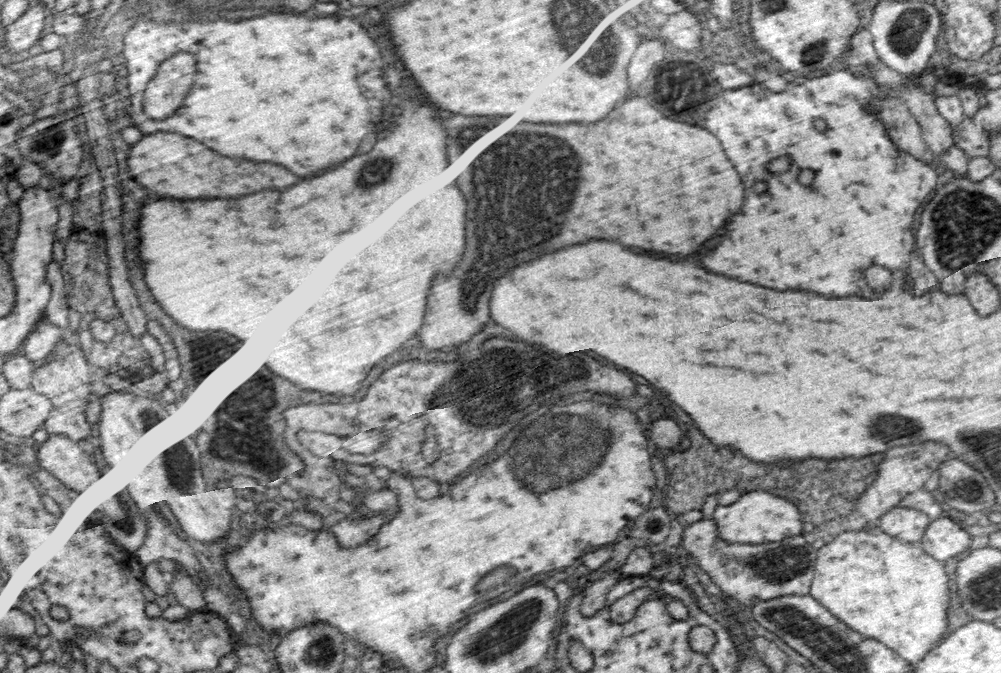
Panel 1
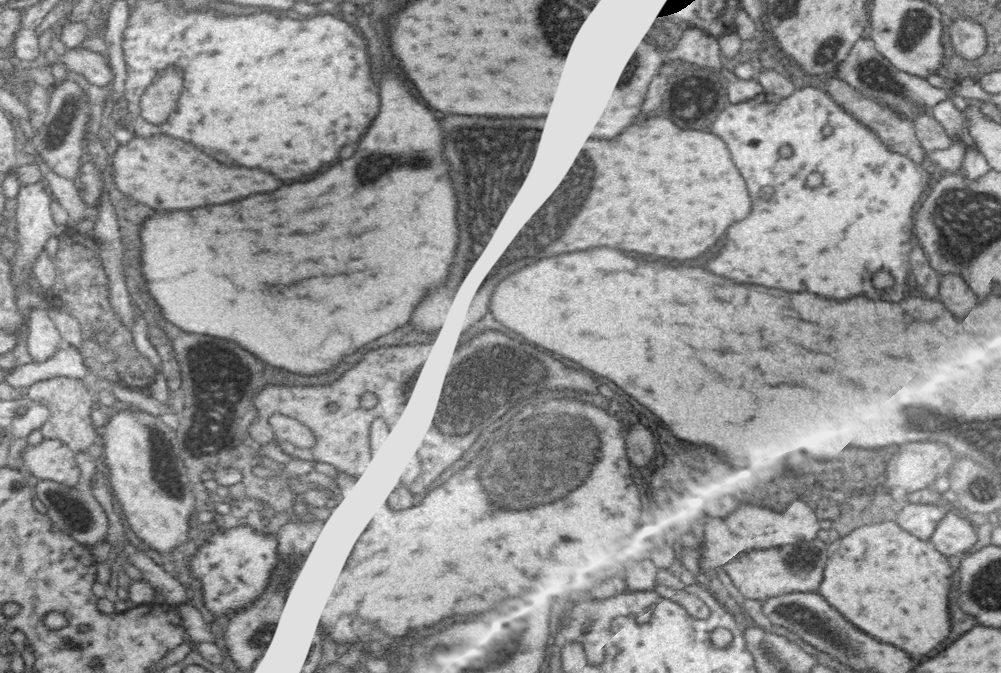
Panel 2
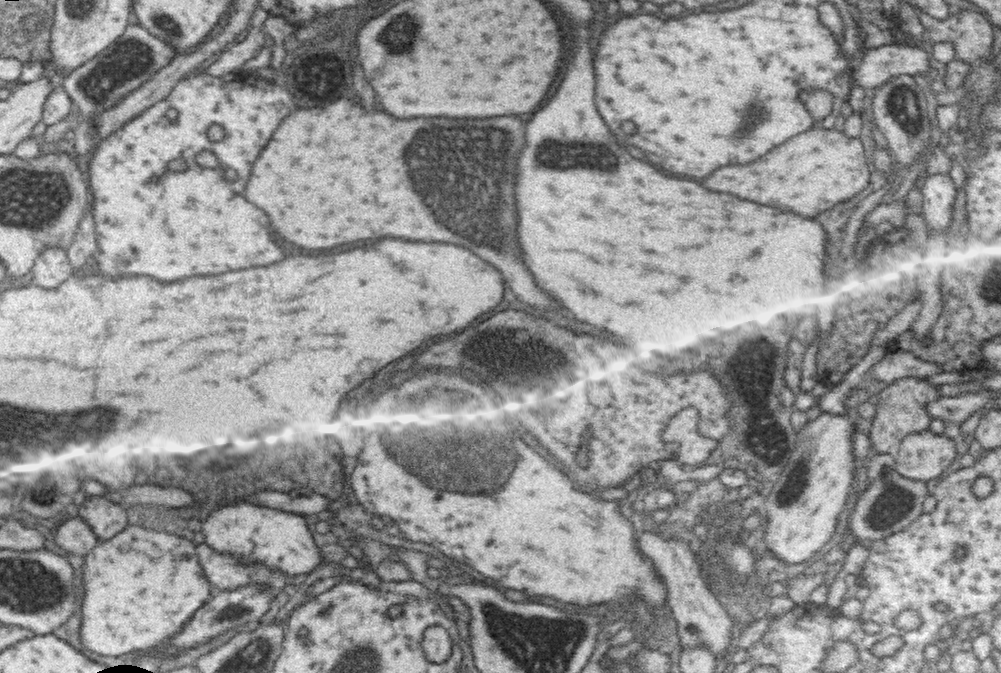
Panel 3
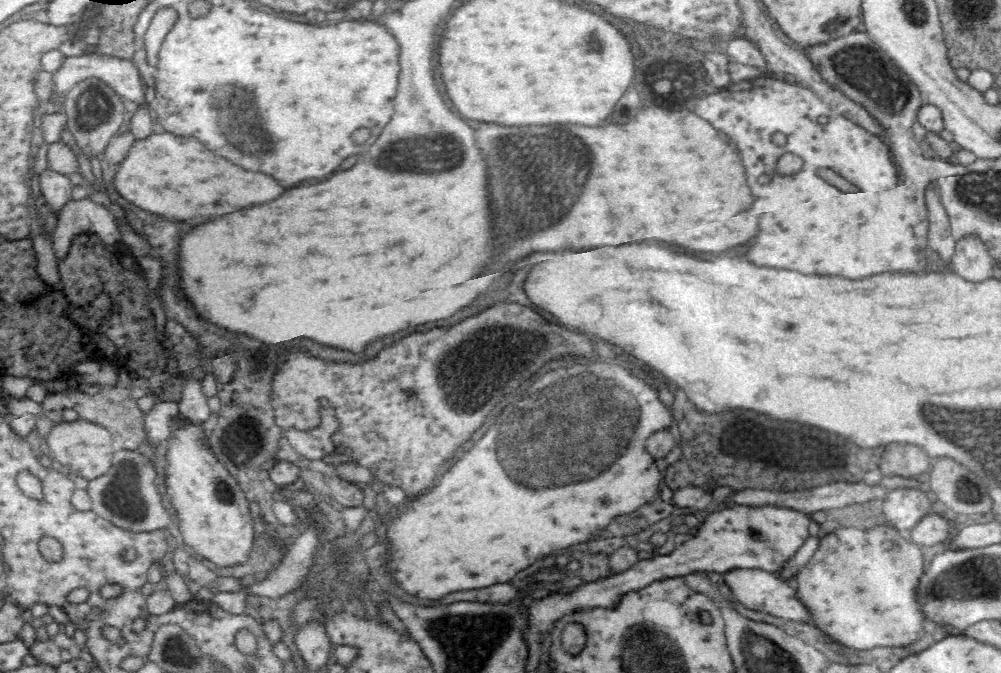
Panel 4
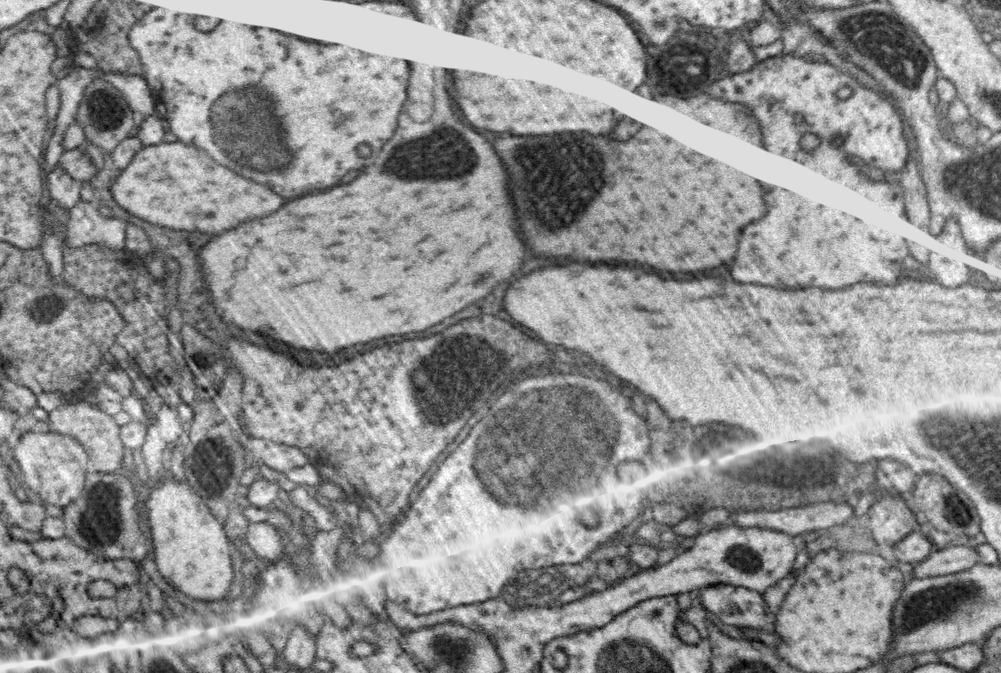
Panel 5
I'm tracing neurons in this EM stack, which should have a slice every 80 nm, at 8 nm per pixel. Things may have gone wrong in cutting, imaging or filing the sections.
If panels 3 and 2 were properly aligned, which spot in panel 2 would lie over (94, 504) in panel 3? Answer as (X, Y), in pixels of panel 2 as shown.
(932, 503)

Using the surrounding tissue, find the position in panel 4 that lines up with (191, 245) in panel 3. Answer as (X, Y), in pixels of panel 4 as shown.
(831, 242)

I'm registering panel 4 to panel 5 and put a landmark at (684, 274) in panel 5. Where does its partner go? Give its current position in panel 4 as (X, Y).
(710, 259)

